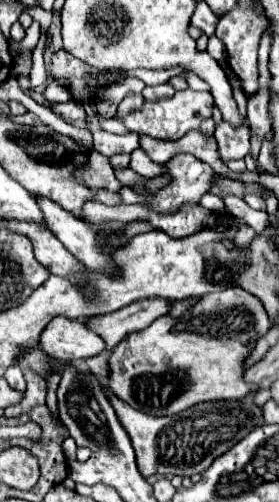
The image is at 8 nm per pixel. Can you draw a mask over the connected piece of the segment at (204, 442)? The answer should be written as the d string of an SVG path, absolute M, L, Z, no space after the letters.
M104 387L104 393L108 393L108 401L112 401L118 421L132 439L140 473L148 477L150 475L188 477L192 473L204 473L216 457L226 453L232 445L236 445L256 425L262 423L262 409L246 401L208 401L198 403L186 409L184 413L172 417L152 417L120 401L108 387Z

